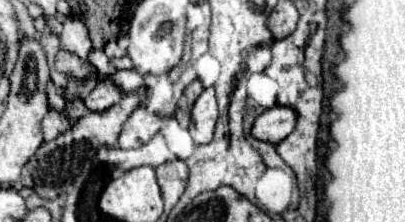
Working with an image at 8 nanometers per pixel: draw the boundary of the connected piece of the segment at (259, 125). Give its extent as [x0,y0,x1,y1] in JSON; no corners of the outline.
[251,105,295,143]

